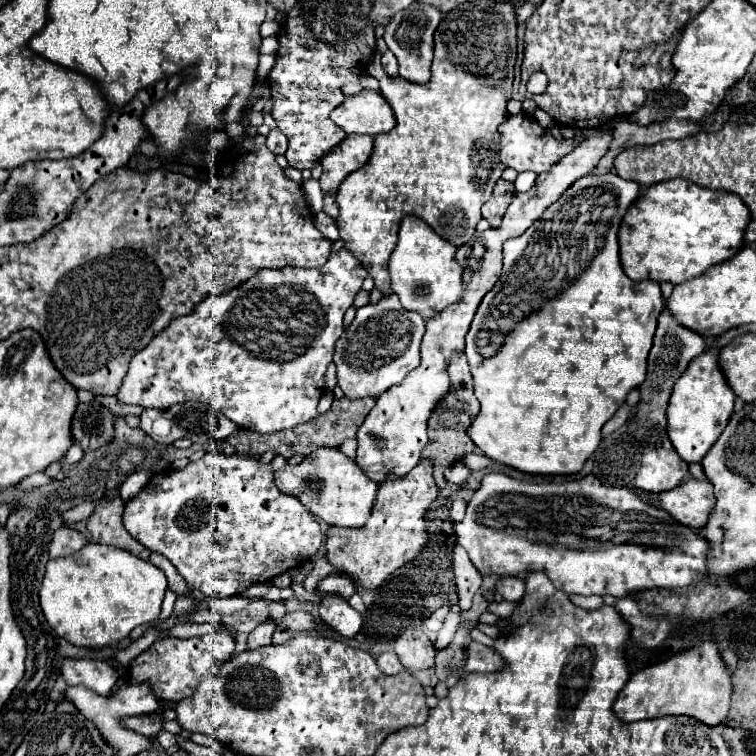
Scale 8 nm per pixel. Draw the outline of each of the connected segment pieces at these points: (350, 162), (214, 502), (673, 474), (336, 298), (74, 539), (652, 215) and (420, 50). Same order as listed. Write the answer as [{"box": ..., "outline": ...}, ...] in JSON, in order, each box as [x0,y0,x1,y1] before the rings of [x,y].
[{"box":[321,135,373,195],"outline":[[[347,135],[337,147],[321,157],[323,175],[321,175],[321,191],[323,195],[335,195],[341,181],[363,167],[371,155],[373,137],[371,135]]]},{"box":[123,453,323,599],"outline":[[[205,453],[183,471],[169,469],[155,473],[147,489],[125,505],[123,525],[149,551],[165,555],[187,581],[189,589],[201,591],[211,599],[239,595],[251,583],[271,581],[291,567],[309,561],[323,541],[317,519],[297,497],[277,489],[269,465],[261,467],[257,459],[225,457],[221,453]]]},{"box":[627,309,705,493],"outline":[[[665,309],[659,317],[659,327],[657,327],[653,347],[651,347],[651,353],[649,353],[647,377],[639,385],[641,401],[635,409],[633,421],[627,425],[627,433],[643,443],[643,461],[641,461],[641,469],[635,477],[635,487],[637,489],[645,489],[645,491],[653,491],[653,493],[669,491],[669,489],[677,487],[689,473],[689,465],[677,455],[677,451],[673,449],[673,445],[667,437],[667,417],[665,417],[665,413],[667,413],[667,407],[669,407],[669,395],[671,395],[671,389],[673,389],[675,381],[683,375],[689,361],[695,359],[697,355],[701,355],[703,351],[705,351],[705,339],[697,331],[681,325]]]},{"box":[117,249,365,433],"outline":[[[345,249],[331,253],[329,261],[317,269],[261,269],[237,289],[207,297],[193,313],[177,317],[165,333],[159,333],[133,357],[117,399],[127,405],[157,409],[183,401],[201,401],[225,413],[243,429],[257,433],[307,423],[317,417],[317,403],[325,391],[325,371],[333,359],[335,341],[343,333],[343,315],[353,305],[365,277],[365,267]]]},{"box":[49,527,87,557],"outline":[[[61,527],[57,533],[53,533],[53,541],[49,545],[49,557],[63,557],[79,551],[87,543],[87,537],[73,529],[73,527]]]},{"box":[619,179,751,285],"outline":[[[669,179],[661,181],[639,197],[637,203],[629,207],[629,211],[623,217],[621,229],[619,229],[619,251],[621,251],[621,265],[625,273],[633,281],[641,279],[653,279],[653,281],[671,281],[675,285],[693,279],[701,273],[705,273],[711,265],[723,263],[729,257],[735,257],[735,253],[745,243],[745,229],[751,221],[751,211],[743,203],[743,199],[729,191],[713,191],[705,189],[693,181],[687,179]]]},{"box":[385,3,441,83],"outline":[[[413,3],[407,9],[403,9],[401,13],[395,13],[389,21],[389,25],[385,27],[385,43],[387,47],[395,53],[397,61],[399,61],[399,75],[403,79],[415,81],[415,83],[425,83],[431,77],[431,61],[433,61],[433,33],[437,29],[441,21],[441,13],[431,7],[431,5],[423,5],[423,3]]]}]

